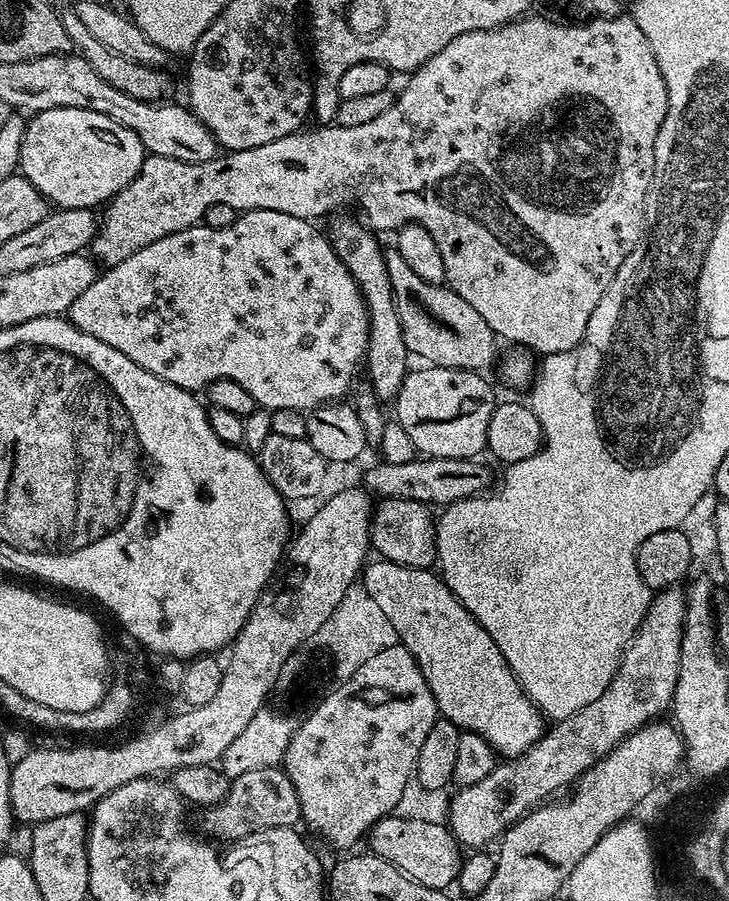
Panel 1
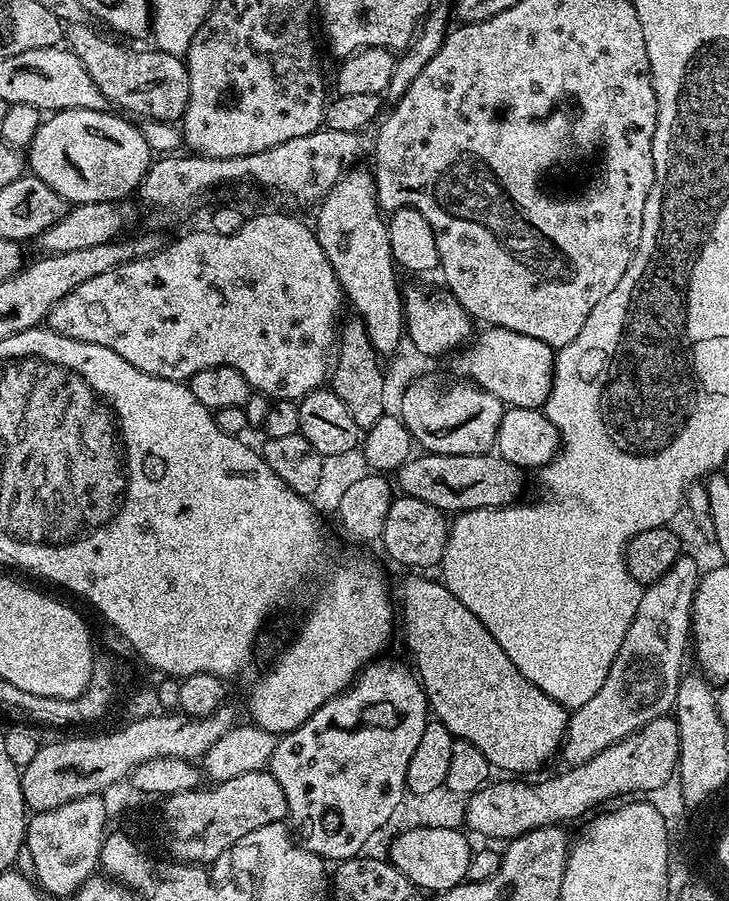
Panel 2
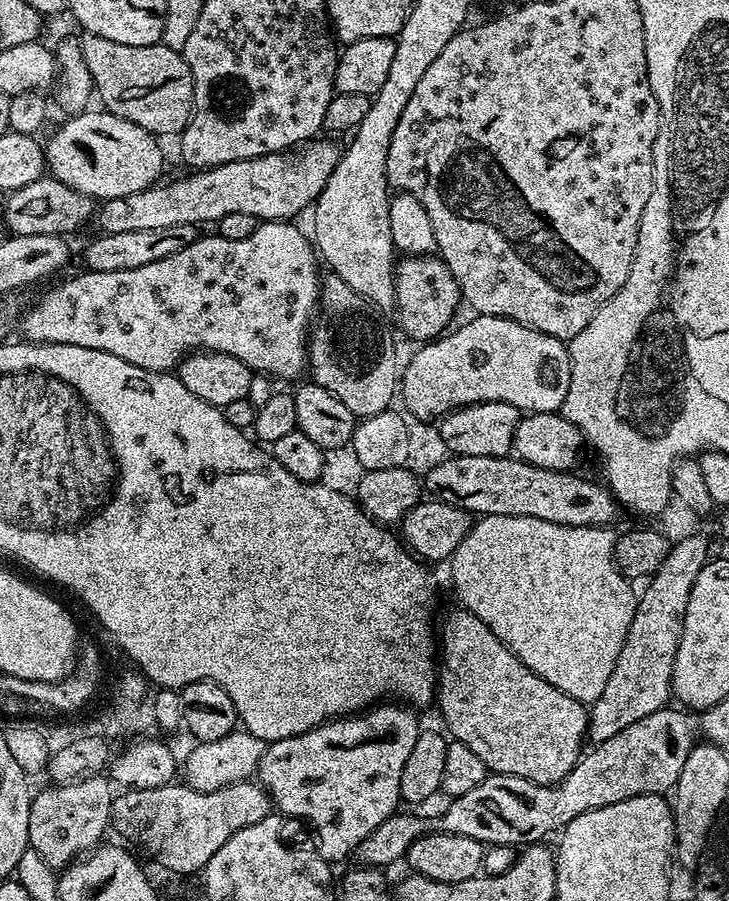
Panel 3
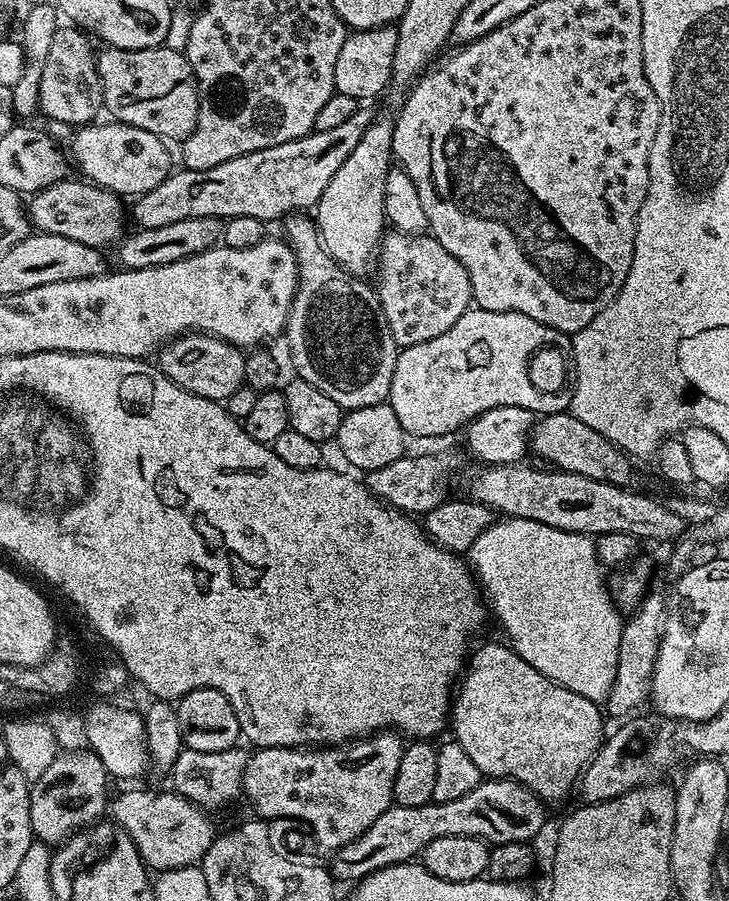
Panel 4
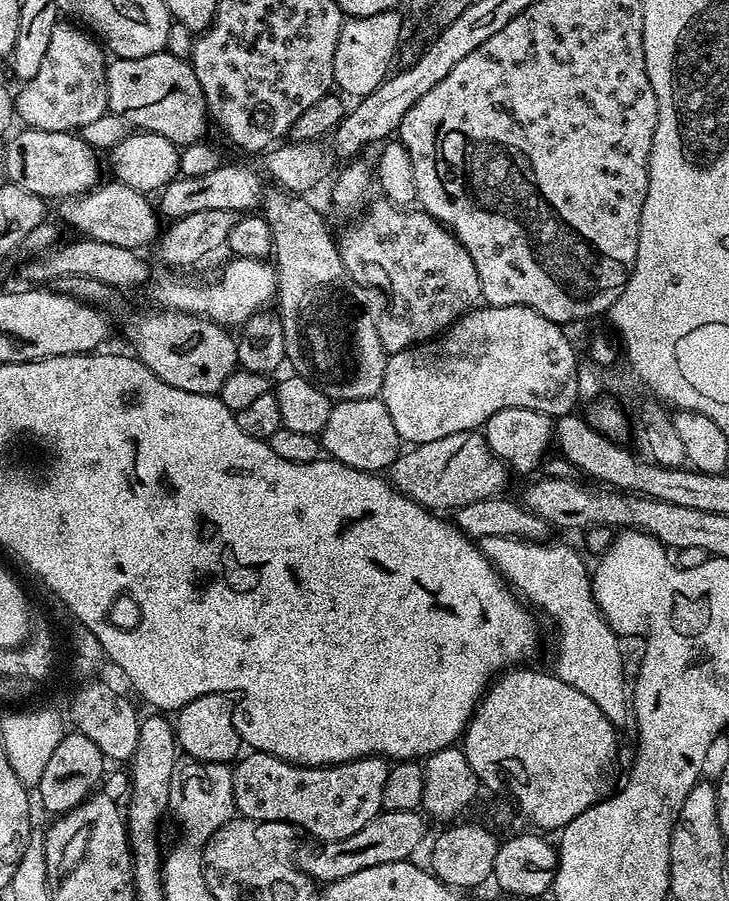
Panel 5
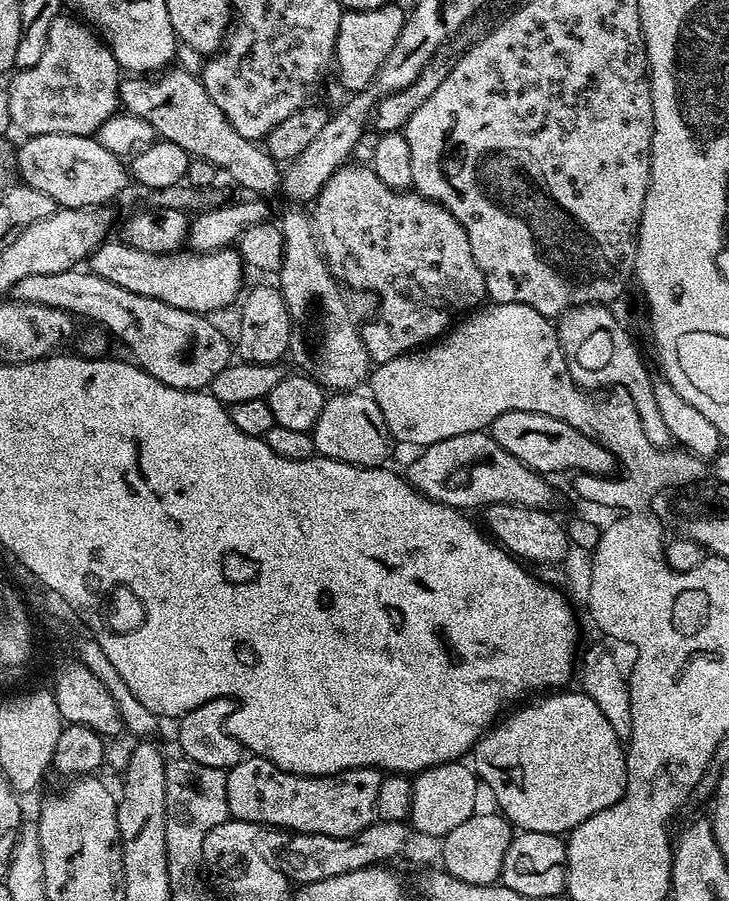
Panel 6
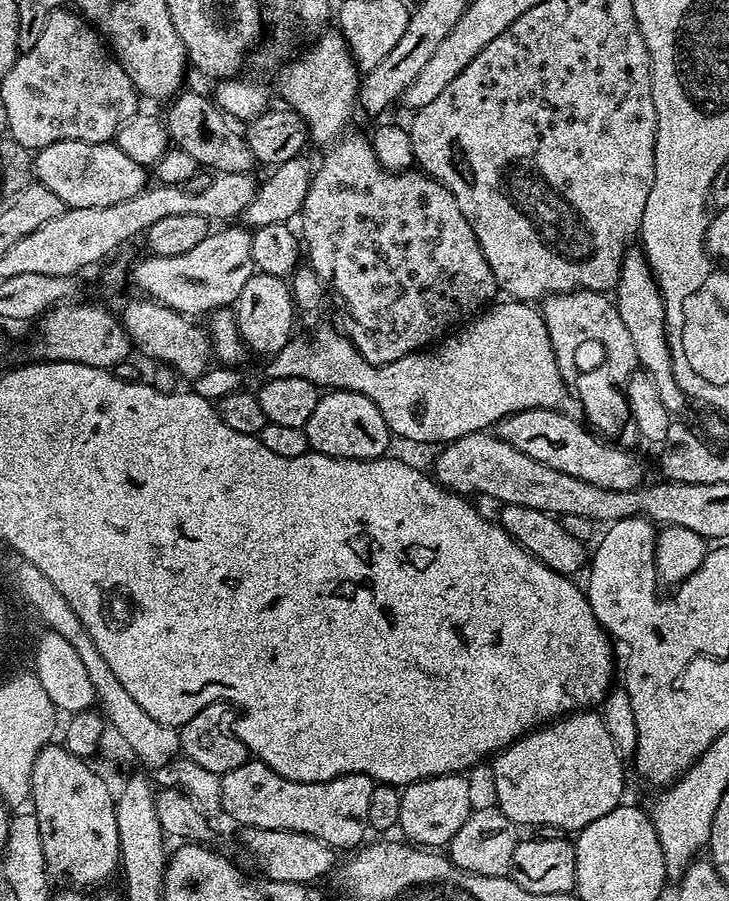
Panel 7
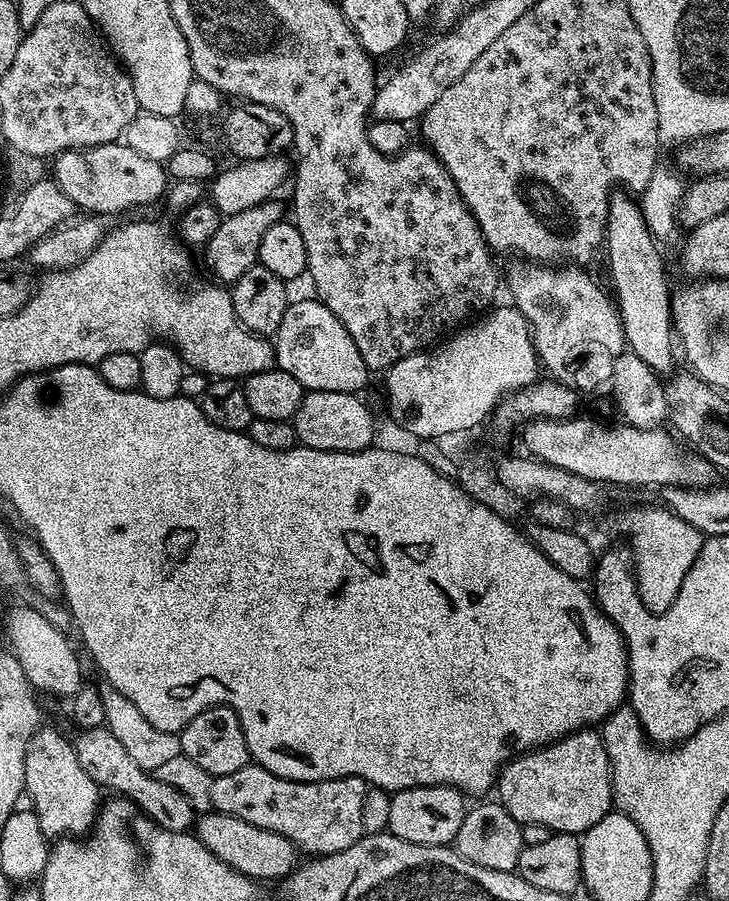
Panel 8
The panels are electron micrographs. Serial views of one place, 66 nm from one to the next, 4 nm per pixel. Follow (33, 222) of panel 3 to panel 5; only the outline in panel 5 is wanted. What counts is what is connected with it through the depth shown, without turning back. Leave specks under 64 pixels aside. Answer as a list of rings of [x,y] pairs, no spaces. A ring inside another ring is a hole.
[[[101,182],[80,196],[66,196],[59,201],[60,216],[73,228],[73,233],[89,240],[110,242],[110,246],[135,248],[155,245],[157,236],[162,231],[162,220],[145,193],[134,190],[119,182]]]

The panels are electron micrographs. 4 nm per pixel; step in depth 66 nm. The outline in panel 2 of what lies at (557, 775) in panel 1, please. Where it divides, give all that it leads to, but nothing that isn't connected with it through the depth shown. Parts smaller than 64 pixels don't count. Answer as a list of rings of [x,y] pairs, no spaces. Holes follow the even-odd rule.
[[[682,554],[659,582],[644,588],[642,602],[638,602],[638,614],[634,614],[634,622],[630,622],[630,630],[626,630],[626,638],[622,638],[622,646],[614,658],[614,666],[610,666],[610,674],[606,674],[606,682],[600,684],[600,688],[591,698],[585,700],[581,708],[575,709],[569,715],[562,745],[562,760],[564,756],[565,765],[590,762],[594,754],[602,754],[602,750],[626,738],[631,732],[639,732],[642,726],[646,726],[646,722],[659,716],[667,716],[675,709],[676,695],[685,671],[684,655],[687,652],[689,655],[690,652],[692,603],[701,575],[702,568],[692,564],[688,554]]]

